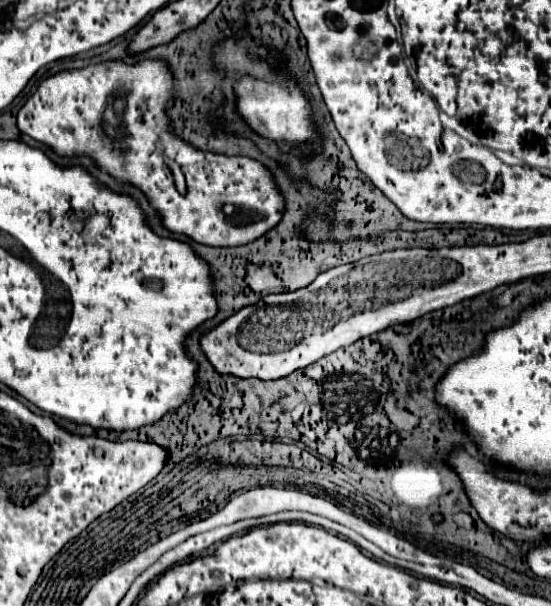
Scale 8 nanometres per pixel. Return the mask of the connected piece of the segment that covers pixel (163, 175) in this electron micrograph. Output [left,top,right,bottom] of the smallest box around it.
[17,58,285,246]

